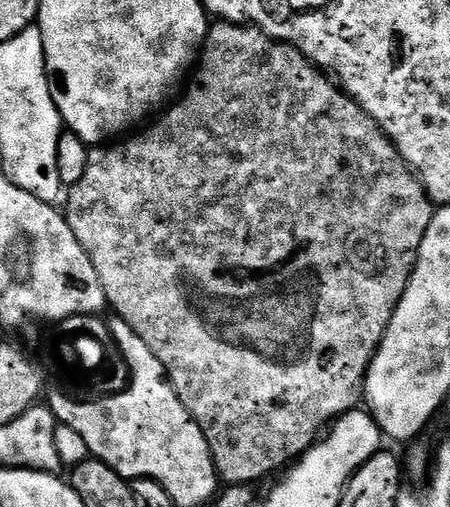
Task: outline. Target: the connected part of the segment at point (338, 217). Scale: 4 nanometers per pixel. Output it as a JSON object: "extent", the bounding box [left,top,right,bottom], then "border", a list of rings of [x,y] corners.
{"extent":[66,20,434,486],"border":[[[223,20],[209,25],[208,35],[198,55],[194,73],[191,75],[187,86],[183,93],[179,95],[179,98],[181,97],[180,102],[173,101],[155,121],[148,124],[153,124],[153,126],[145,125],[143,129],[136,132],[141,132],[141,134],[133,133],[123,140],[116,140],[111,144],[101,144],[89,149],[86,172],[82,172],[82,180],[78,180],[78,184],[74,184],[67,191],[68,210],[66,209],[66,217],[74,236],[78,240],[78,244],[82,244],[86,256],[90,256],[90,264],[94,264],[94,272],[98,272],[98,280],[102,280],[107,305],[116,309],[114,311],[115,317],[121,318],[126,324],[130,324],[130,328],[134,328],[134,332],[138,336],[142,336],[142,340],[146,340],[146,348],[150,348],[150,352],[154,352],[154,356],[158,356],[158,360],[164,366],[164,371],[168,374],[168,380],[172,383],[174,392],[180,397],[182,404],[198,424],[198,428],[202,428],[202,436],[206,436],[206,444],[210,444],[210,452],[216,465],[217,475],[223,481],[225,478],[225,483],[234,486],[246,486],[256,484],[259,478],[264,478],[267,474],[274,473],[276,469],[279,471],[281,468],[295,462],[300,455],[305,454],[314,445],[318,435],[325,427],[335,423],[337,419],[344,416],[347,410],[354,409],[359,402],[361,405],[364,398],[364,381],[368,375],[368,369],[373,356],[376,354],[376,349],[380,346],[382,336],[406,292],[408,281],[412,279],[412,269],[416,267],[416,261],[420,255],[420,245],[426,236],[426,228],[430,228],[432,223],[434,203],[425,192],[424,185],[416,177],[416,171],[406,164],[406,160],[397,152],[396,145],[384,135],[380,125],[349,94],[345,94],[343,89],[325,71],[315,66],[301,50],[296,50],[293,46],[289,46],[287,42],[277,42],[275,38],[271,38],[265,30],[261,30],[258,26],[250,26],[239,22],[225,22]]]}

